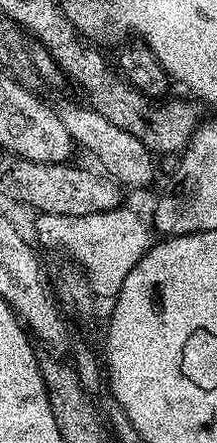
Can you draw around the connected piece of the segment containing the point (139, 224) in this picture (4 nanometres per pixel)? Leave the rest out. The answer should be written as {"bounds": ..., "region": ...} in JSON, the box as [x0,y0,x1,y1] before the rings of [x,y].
{"bounds":[35,207,154,298],"region":[[[127,207],[81,217],[41,213],[35,219],[37,239],[44,245],[53,245],[69,253],[73,257],[69,258],[84,274],[97,298],[115,298],[122,291],[122,283],[126,283],[126,275],[130,275],[134,263],[138,263],[138,259],[142,259],[142,255],[146,255],[146,251],[154,244],[149,222],[145,218],[143,221],[134,210]]]}

